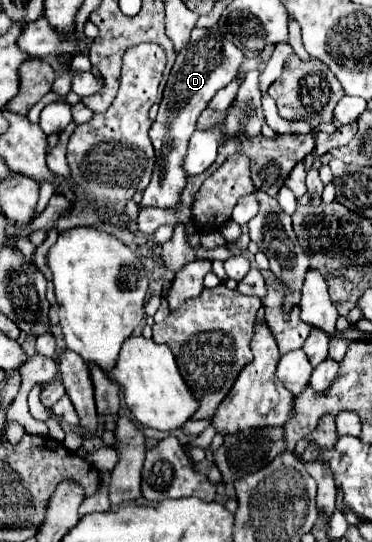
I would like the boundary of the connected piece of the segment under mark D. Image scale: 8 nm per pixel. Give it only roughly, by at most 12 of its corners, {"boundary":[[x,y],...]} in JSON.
{"boundary":[[193,29],[149,129],[157,159],[139,209],[175,207],[197,117],[243,51]]}

